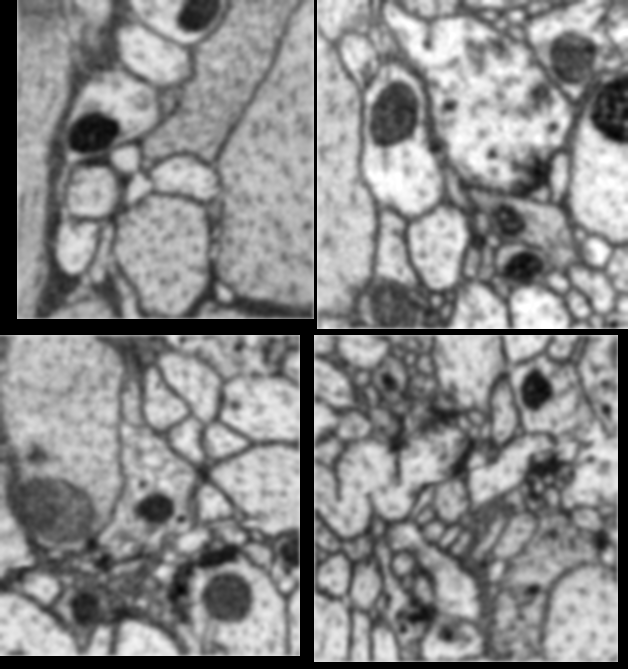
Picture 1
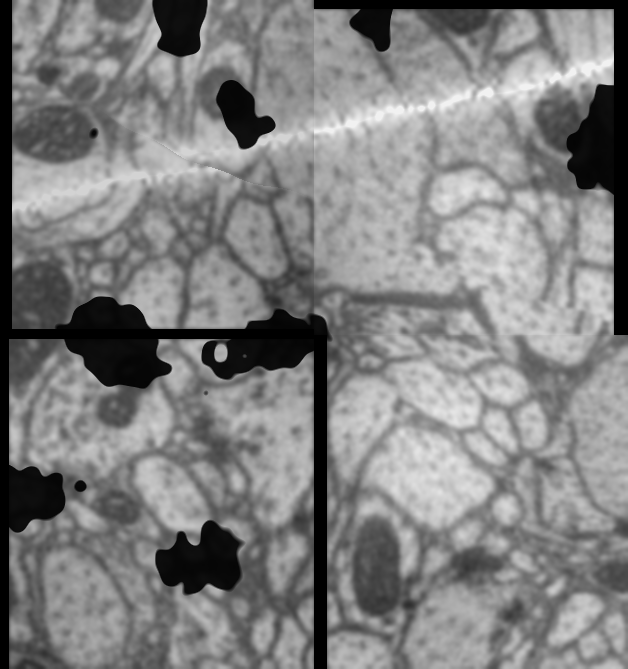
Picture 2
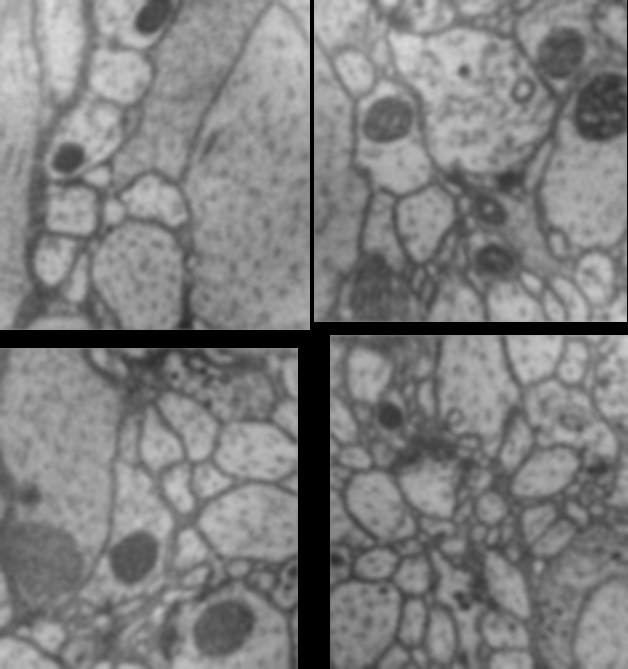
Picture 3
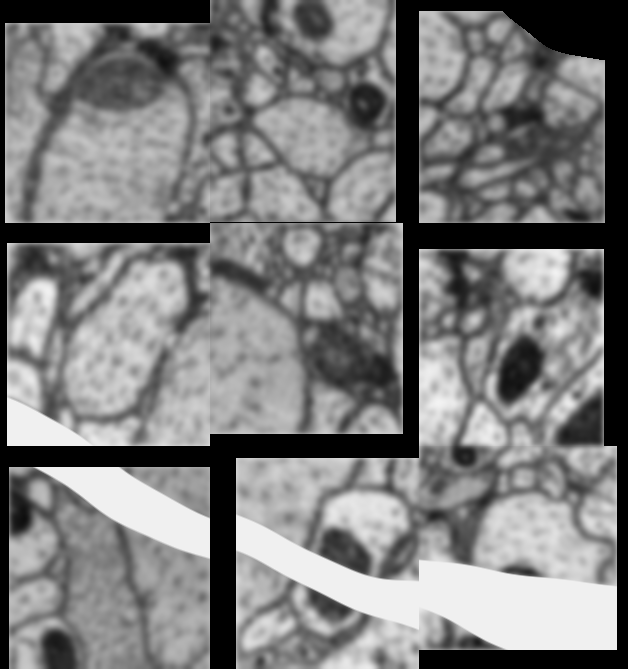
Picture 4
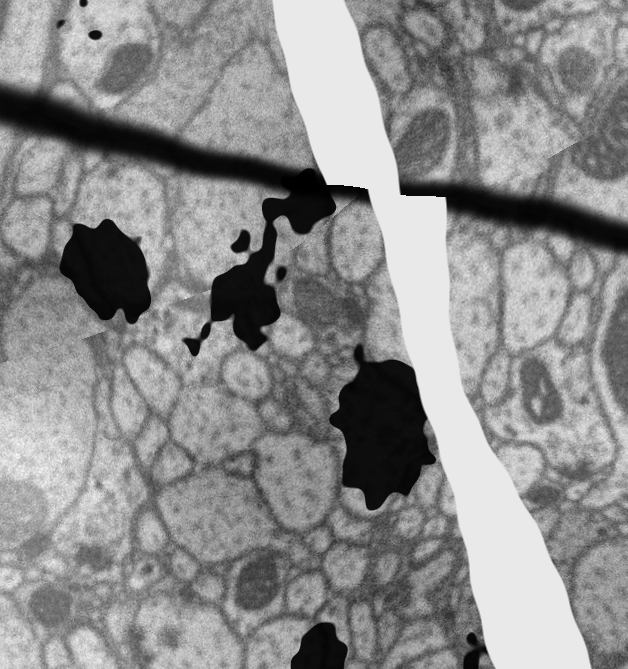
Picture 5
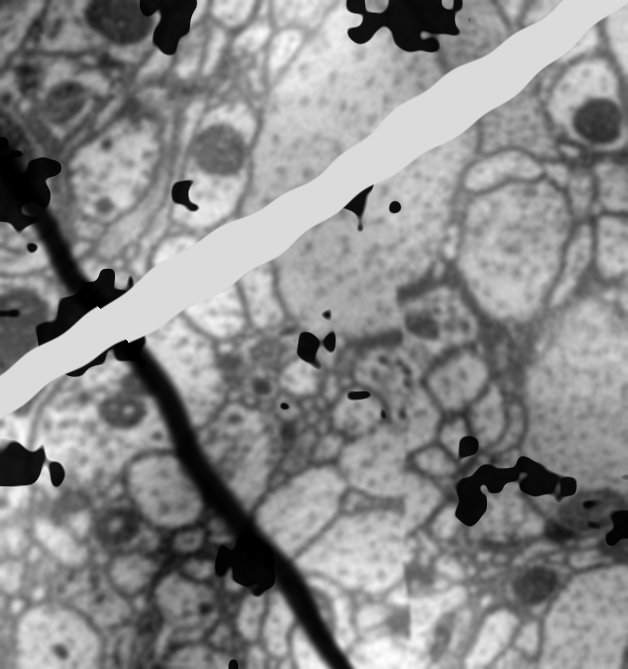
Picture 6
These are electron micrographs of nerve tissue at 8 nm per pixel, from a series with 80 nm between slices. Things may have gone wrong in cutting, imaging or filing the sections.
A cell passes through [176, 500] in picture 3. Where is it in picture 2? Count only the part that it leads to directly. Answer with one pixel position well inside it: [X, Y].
[500, 429]

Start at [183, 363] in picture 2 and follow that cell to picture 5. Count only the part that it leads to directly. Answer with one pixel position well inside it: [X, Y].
[494, 382]

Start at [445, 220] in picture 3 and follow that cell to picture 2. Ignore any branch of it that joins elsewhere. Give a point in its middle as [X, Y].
[253, 233]

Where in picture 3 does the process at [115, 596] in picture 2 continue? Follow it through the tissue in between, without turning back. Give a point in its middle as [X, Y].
[618, 636]

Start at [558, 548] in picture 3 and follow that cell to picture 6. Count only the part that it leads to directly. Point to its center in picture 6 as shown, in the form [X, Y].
[138, 574]

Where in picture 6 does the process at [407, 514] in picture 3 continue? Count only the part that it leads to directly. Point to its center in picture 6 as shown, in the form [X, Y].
[291, 517]

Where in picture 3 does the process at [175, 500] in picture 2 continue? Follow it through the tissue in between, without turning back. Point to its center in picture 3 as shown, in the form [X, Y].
[543, 474]

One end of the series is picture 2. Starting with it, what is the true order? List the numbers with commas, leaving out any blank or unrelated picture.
2, 6, 5, 4, 1, 3

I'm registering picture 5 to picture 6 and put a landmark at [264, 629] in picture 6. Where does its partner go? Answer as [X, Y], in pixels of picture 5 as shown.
[346, 633]

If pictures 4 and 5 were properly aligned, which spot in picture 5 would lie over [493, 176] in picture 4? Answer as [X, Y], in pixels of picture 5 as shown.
[404, 538]

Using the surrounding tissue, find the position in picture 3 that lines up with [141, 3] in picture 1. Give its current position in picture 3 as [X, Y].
[97, 23]

